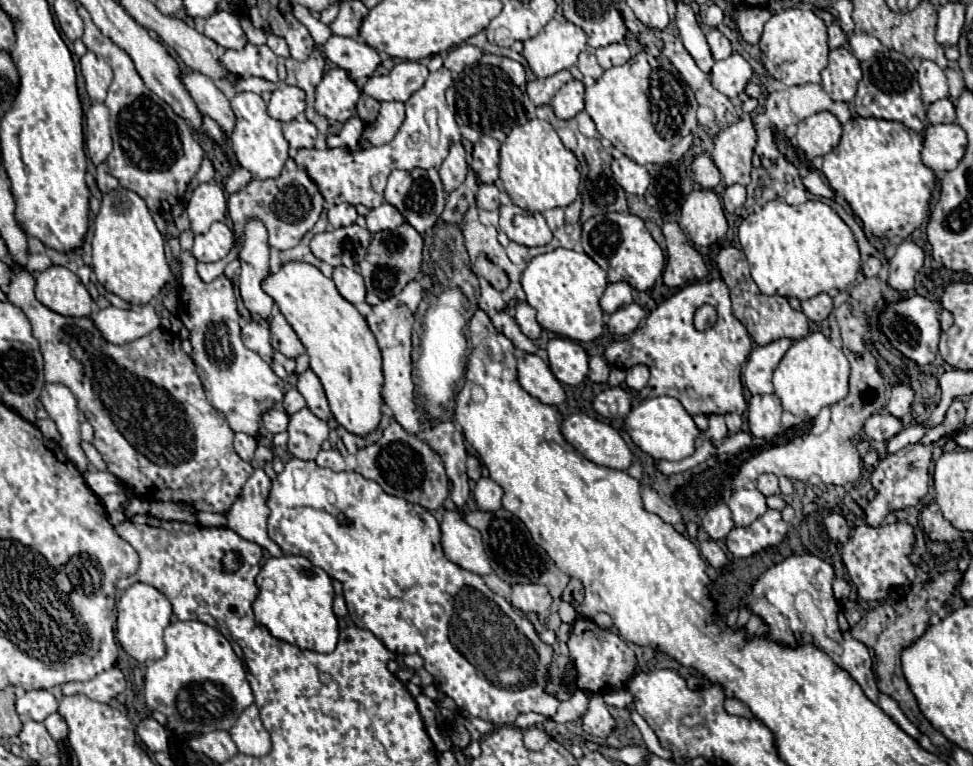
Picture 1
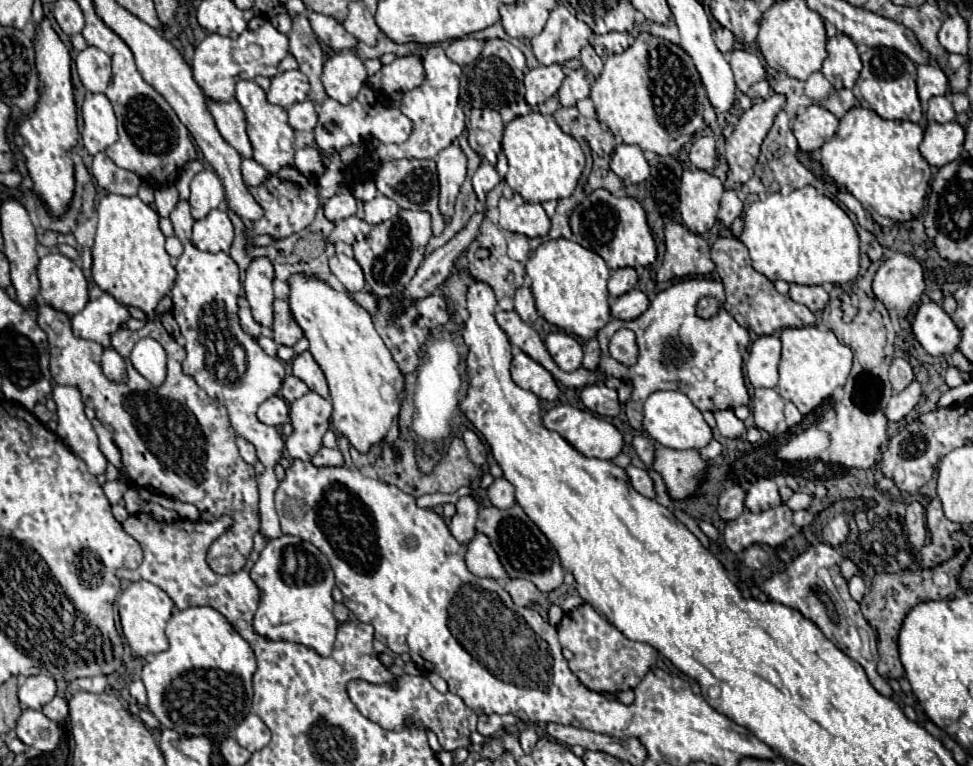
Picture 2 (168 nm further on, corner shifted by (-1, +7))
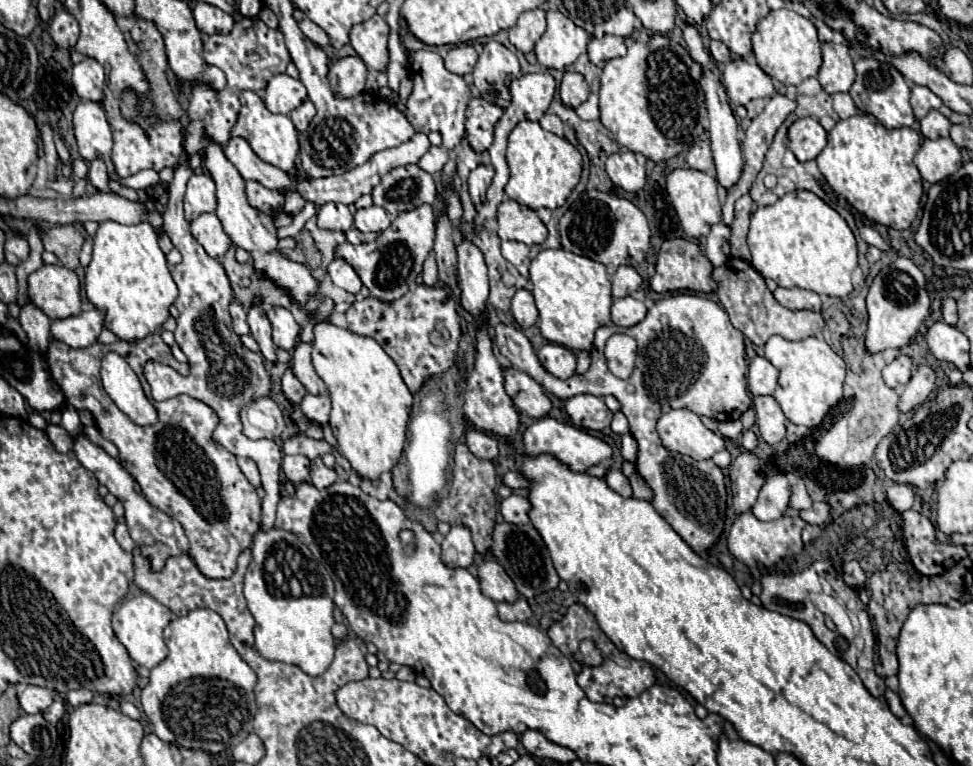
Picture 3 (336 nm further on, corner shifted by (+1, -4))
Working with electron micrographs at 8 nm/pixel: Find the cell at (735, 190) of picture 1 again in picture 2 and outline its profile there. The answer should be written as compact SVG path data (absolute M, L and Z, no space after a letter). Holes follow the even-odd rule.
M725 190L723 198L721 198L721 210L719 210L719 214L717 214L719 222L721 222L723 226L731 226L731 222L733 222L737 216L741 216L741 212L743 212L743 202L739 200L737 192L735 192L735 190Z

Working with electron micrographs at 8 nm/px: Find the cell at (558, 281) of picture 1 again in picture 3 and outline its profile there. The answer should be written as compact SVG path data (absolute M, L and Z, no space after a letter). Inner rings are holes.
M543 249L531 261L529 273L539 309L541 335L573 351L591 349L595 331L603 325L611 325L611 281L605 267L565 249Z

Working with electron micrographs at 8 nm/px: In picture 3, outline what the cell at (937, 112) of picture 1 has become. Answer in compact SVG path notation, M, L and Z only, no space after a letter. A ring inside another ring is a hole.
M929 111L923 119L921 119L921 133L927 139L937 139L937 137L949 137L949 119L945 115L941 115L939 111Z

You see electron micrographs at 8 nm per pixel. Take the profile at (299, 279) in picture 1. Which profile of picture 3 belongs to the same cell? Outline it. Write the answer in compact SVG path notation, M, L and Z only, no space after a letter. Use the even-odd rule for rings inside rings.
M319 321L313 327L315 333L315 343L313 343L313 367L317 371L317 375L325 381L329 395L331 395L331 429L333 435L339 443L339 451L343 457L349 459L349 463L353 465L353 469L363 477L363 479L379 479L379 475L383 471L393 469L393 465L397 463L403 445L405 445L405 433L407 433L407 419L413 407L413 395L407 389L407 385L403 383L399 369L395 365L395 361L381 349L381 345L377 341L373 341L373 337L365 337L365 335L357 335L349 329L337 327L331 321Z

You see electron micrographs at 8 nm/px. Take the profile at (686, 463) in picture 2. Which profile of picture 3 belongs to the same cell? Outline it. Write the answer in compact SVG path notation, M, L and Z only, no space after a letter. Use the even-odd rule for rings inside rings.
M677 293L659 299L647 311L647 317L629 329L621 329L617 325L605 325L597 329L593 349L590 350L592 364L589 371L585 375L574 374L568 380L557 379L549 371L545 371L529 339L513 325L501 323L495 327L495 345L499 347L501 355L511 361L513 367L529 373L543 385L543 389L551 391L559 399L571 399L581 394L598 397L613 395L621 403L621 411L625 413L625 417L631 421L631 435L639 445L637 473L653 489L653 507L659 509L657 513L683 537L683 541L693 551L703 553L705 549L715 545L725 523L725 477L713 461L703 465L695 463L687 455L665 451L657 437L655 423L661 413L681 407L717 421L739 419L741 413L749 409L751 397L747 393L745 381L747 361L744 335L731 325L725 309L721 309L719 303L709 297ZM613 333L625 333L637 343L643 343L633 375L625 381L609 371L604 357L603 345Z

